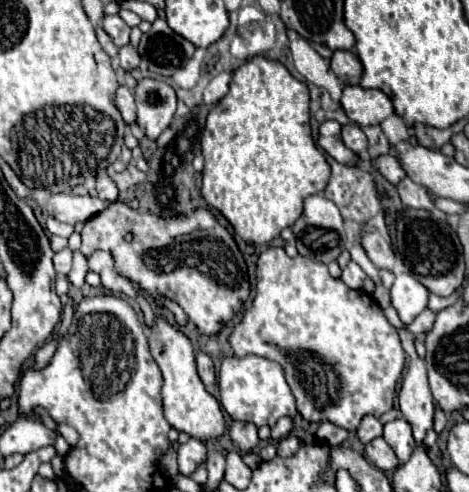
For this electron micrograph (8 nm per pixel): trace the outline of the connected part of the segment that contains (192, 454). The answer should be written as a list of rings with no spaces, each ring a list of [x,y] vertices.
[[[190,438],[186,444],[178,446],[178,466],[180,474],[190,476],[206,460],[206,446],[198,438]]]

